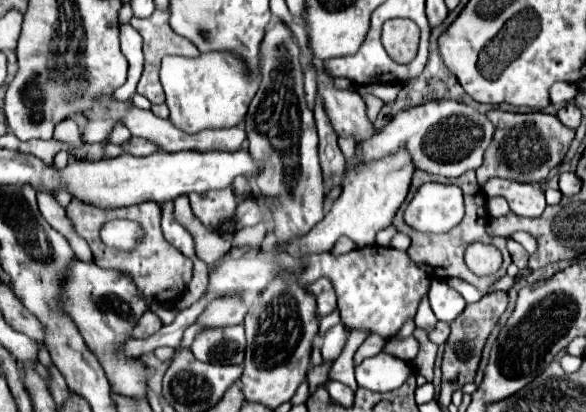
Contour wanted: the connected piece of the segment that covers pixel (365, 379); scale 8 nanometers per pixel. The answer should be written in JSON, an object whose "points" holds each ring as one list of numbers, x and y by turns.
{"points":[[379,352,377,356,365,358,359,366,355,366,357,384,373,392,397,390,411,374,413,368,409,362,395,358,387,352]]}

